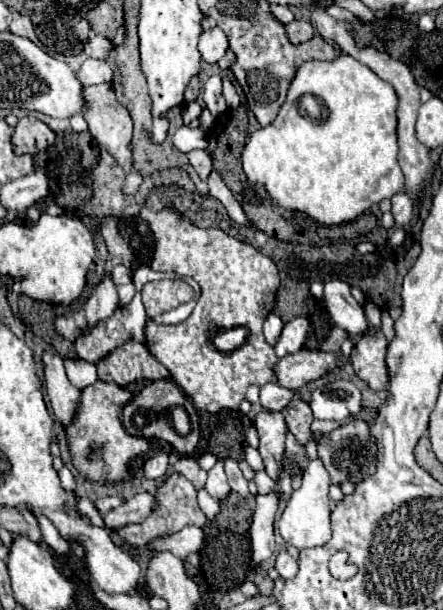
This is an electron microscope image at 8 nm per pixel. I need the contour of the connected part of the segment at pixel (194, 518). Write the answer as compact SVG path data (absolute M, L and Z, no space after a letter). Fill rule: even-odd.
M171 472L165 482L155 490L153 494L155 498L155 510L141 522L141 524L131 524L131 526L123 526L119 530L113 530L109 536L113 540L113 544L121 546L121 544L131 544L131 546L143 546L147 544L151 538L155 536L165 536L165 534L173 534L189 524L193 526L203 526L207 522L205 514L201 512L199 504L197 504L197 490L195 486L181 474Z

